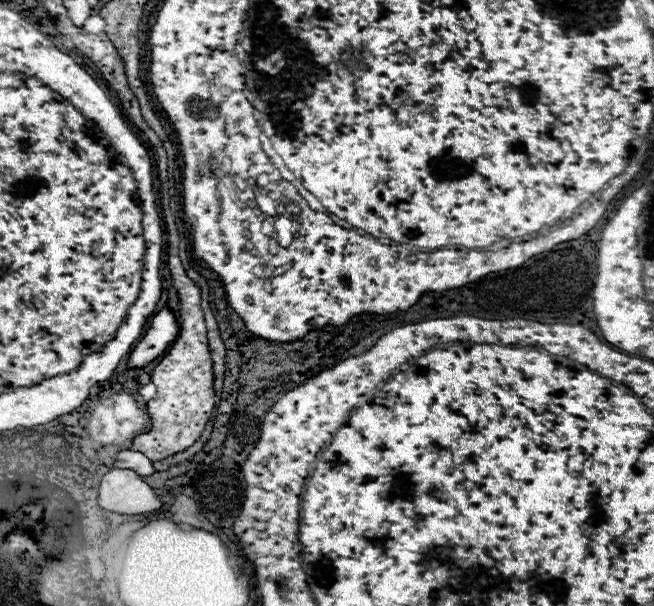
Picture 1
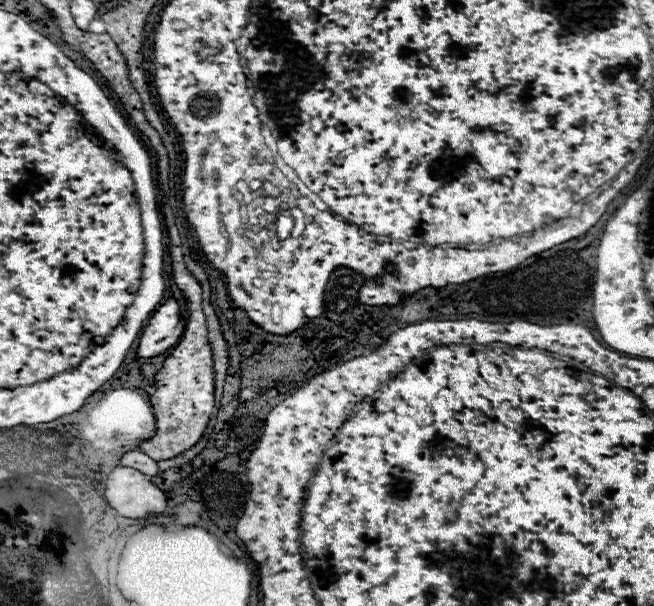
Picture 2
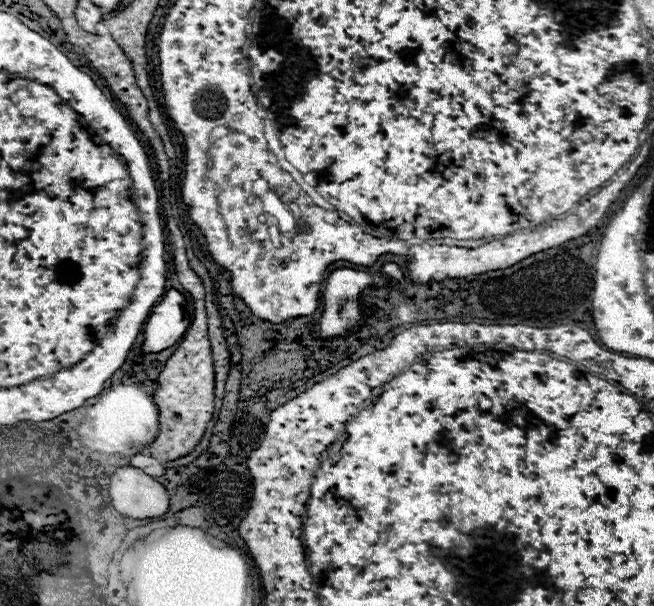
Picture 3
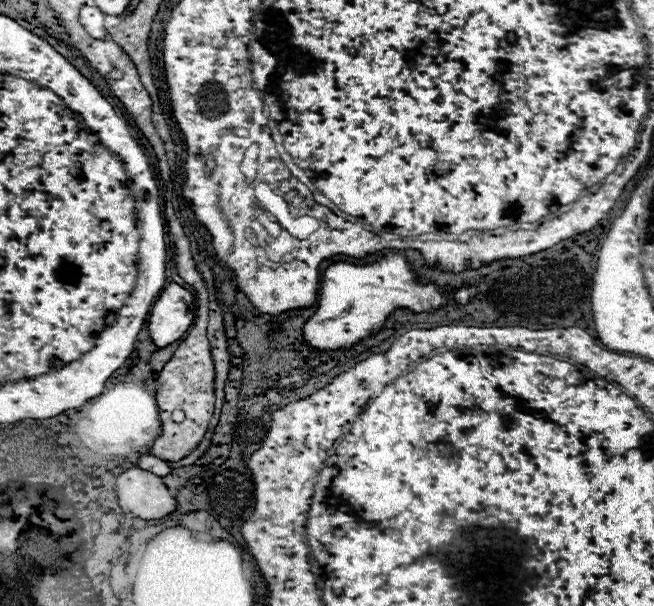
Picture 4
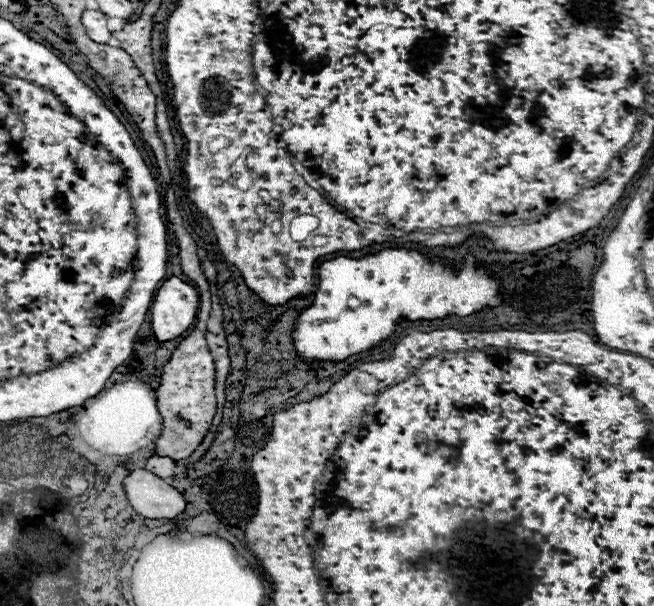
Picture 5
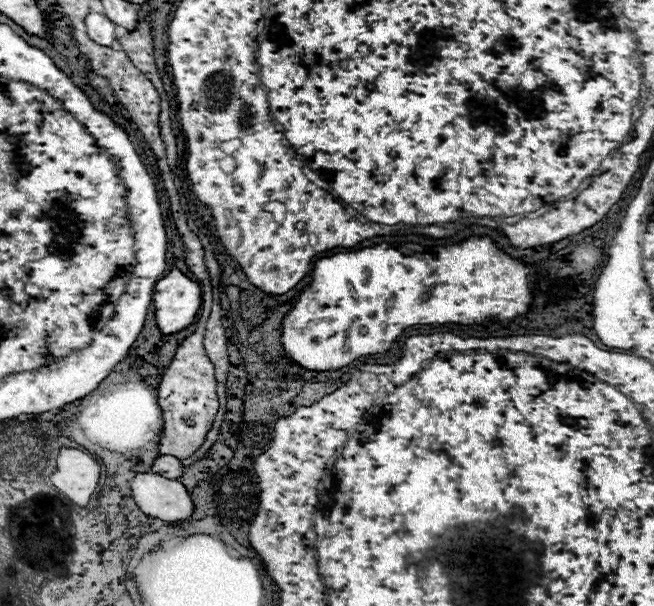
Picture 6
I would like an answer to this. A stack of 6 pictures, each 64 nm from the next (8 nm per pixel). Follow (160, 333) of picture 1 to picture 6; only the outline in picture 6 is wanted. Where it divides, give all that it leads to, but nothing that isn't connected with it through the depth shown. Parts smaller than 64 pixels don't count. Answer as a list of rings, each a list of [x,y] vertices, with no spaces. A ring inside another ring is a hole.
[[[172,270],[154,288],[156,326],[162,334],[174,334],[190,326],[200,310],[202,290],[180,270]]]

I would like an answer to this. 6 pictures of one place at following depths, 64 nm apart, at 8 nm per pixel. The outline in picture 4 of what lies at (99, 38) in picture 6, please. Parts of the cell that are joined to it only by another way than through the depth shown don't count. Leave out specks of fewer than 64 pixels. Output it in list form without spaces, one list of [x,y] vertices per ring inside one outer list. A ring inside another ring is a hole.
[[[84,4],[80,8],[78,20],[84,26],[84,30],[88,30],[88,34],[92,34],[94,38],[106,38],[106,30],[104,30],[104,12],[96,6],[88,6]]]

